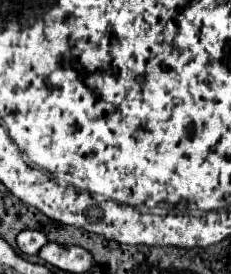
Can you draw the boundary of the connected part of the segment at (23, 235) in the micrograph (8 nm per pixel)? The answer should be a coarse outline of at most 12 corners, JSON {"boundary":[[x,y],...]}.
{"boundary":[[40,230],[18,234],[18,248],[34,256],[46,246],[46,234]]}

